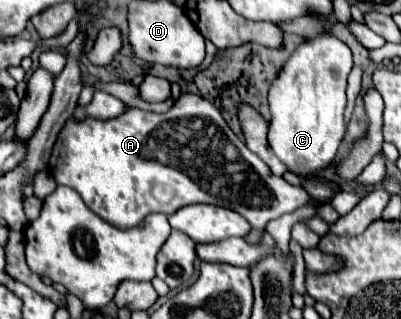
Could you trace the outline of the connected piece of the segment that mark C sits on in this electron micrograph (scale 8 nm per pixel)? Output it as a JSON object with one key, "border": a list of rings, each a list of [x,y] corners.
{"border":[[[332,33],[302,43],[272,83],[268,103],[272,109],[268,143],[276,157],[296,175],[318,173],[334,163],[344,137],[346,79],[352,69],[352,51]]]}

